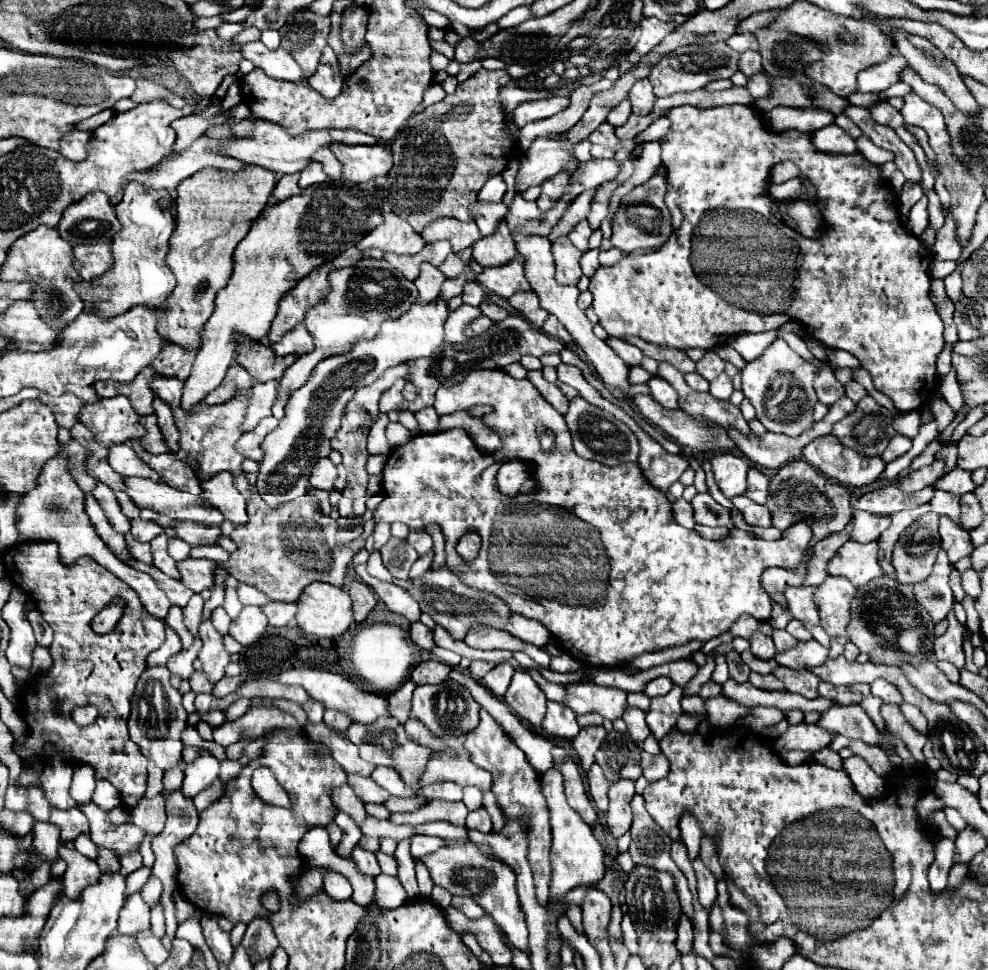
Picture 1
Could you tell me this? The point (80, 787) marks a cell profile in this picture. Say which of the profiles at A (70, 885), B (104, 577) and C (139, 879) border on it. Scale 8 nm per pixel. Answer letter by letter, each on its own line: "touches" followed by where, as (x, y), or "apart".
A: apart
B: touches (86, 763)
C: apart

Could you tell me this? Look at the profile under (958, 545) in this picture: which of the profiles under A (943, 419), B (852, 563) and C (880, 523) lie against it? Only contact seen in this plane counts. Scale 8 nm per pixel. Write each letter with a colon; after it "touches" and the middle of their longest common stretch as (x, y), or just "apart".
A: apart
B: apart
C: apart

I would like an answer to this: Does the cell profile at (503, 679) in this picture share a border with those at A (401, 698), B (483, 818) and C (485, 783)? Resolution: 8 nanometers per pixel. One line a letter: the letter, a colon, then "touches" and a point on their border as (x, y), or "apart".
A: apart
B: apart
C: apart

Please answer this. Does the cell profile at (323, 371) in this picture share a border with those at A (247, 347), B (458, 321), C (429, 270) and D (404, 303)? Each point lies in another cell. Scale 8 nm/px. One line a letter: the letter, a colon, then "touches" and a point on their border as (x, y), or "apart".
A: apart
B: touches (444, 327)
C: touches (427, 302)
D: touches (343, 353)

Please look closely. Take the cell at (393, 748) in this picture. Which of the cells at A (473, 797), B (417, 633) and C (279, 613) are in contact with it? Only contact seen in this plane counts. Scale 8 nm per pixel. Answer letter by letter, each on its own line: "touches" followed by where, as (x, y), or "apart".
A: apart
B: apart
C: apart

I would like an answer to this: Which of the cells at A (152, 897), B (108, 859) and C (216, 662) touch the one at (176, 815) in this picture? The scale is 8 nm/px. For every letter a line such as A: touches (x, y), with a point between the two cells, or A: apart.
A: touches (162, 887)
B: apart
C: apart

